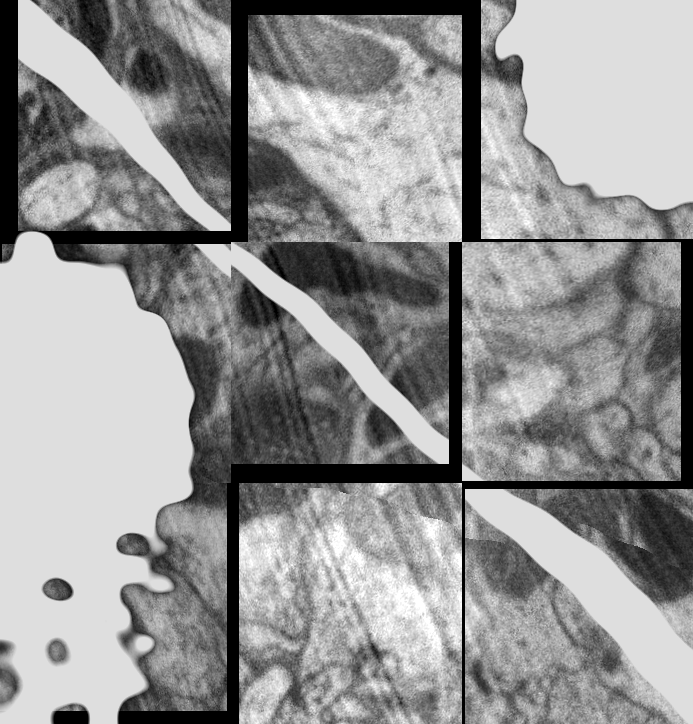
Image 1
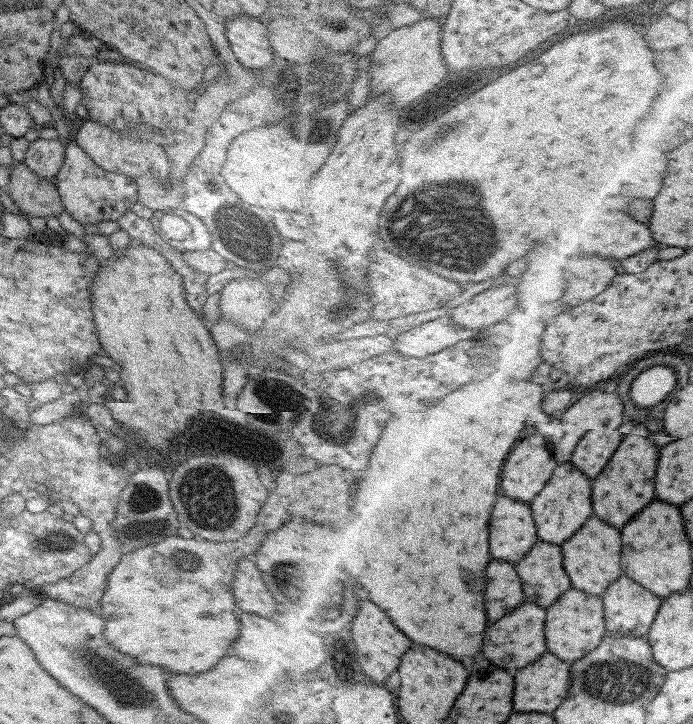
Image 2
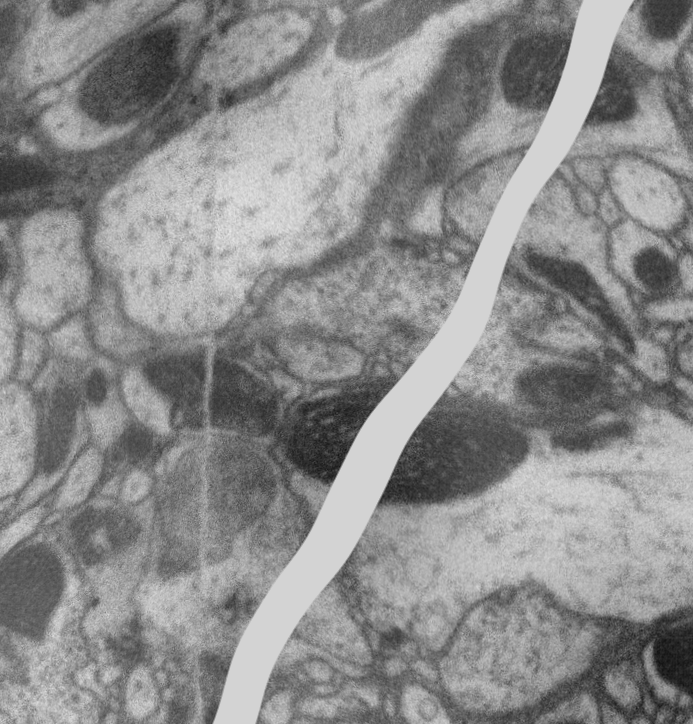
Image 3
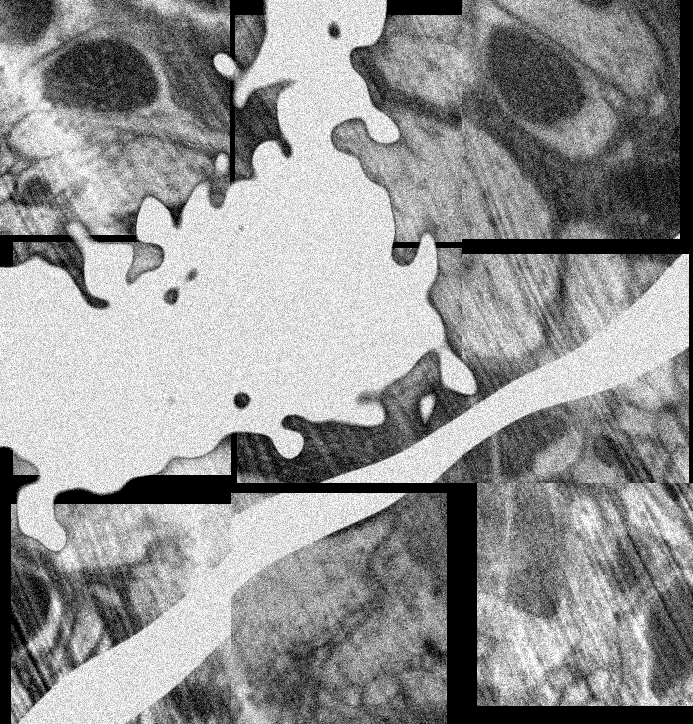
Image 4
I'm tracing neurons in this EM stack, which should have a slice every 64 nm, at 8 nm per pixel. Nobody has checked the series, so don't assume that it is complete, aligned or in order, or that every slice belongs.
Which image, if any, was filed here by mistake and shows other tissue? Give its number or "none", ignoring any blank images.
2

